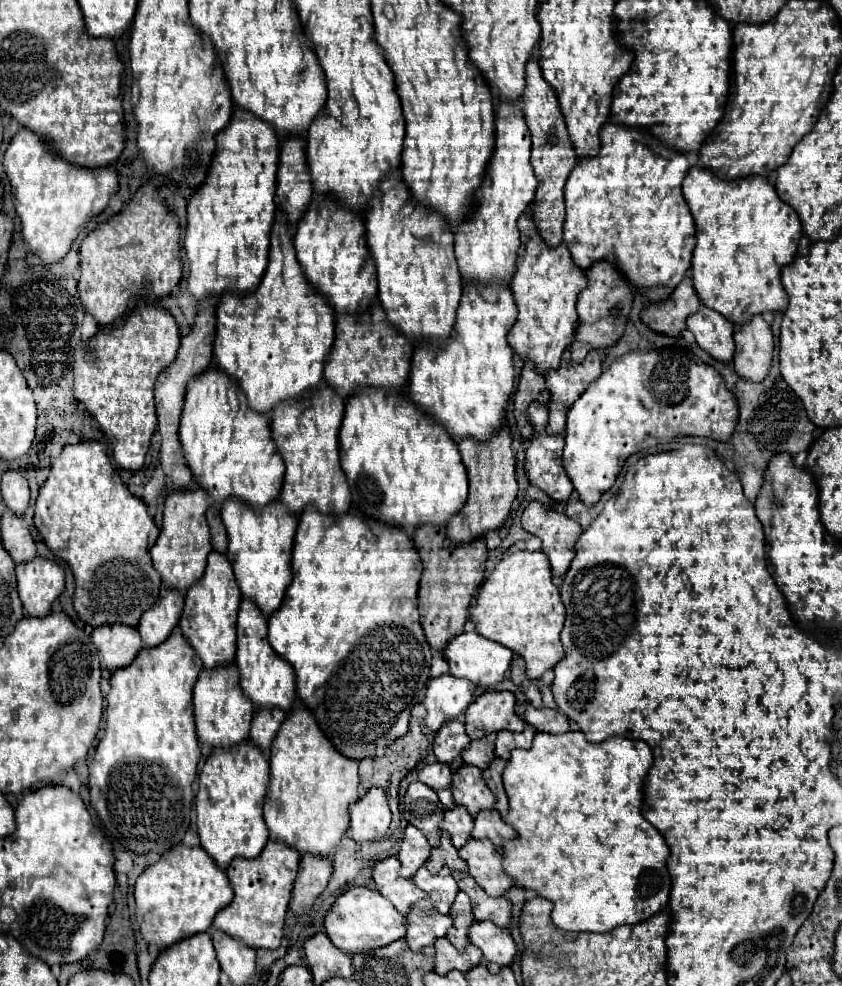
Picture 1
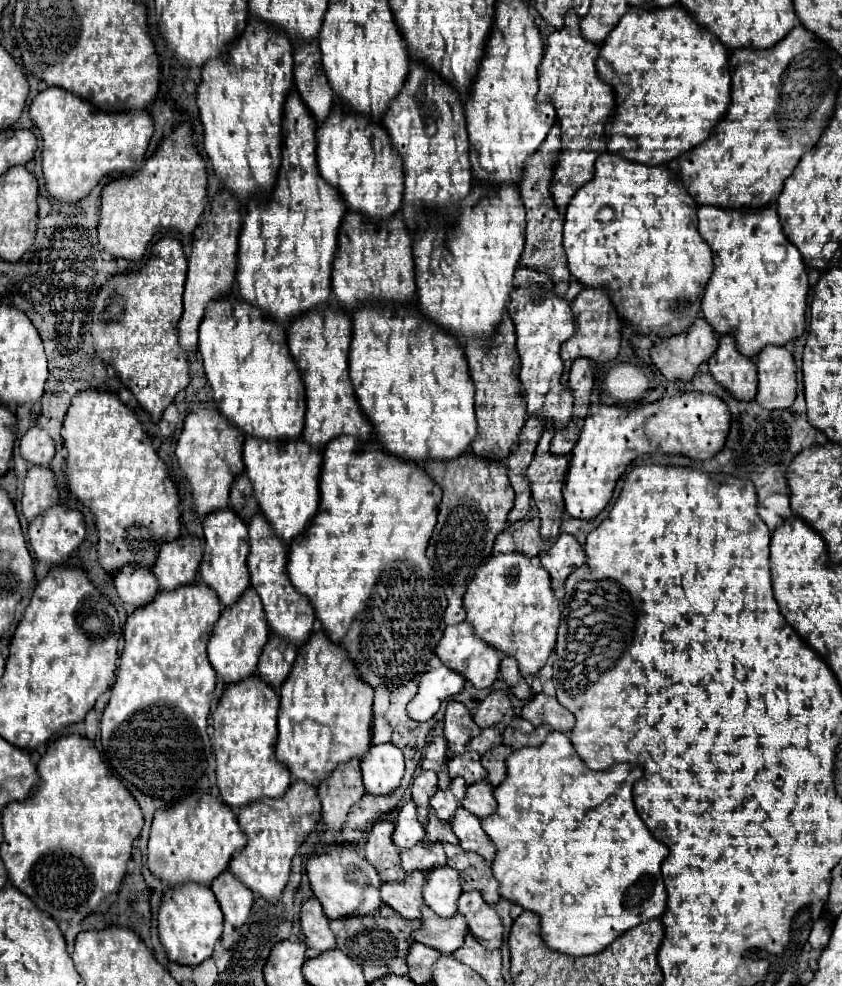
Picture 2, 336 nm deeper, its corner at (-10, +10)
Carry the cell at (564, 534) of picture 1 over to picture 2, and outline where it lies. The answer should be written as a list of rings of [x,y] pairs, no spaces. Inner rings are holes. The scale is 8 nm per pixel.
[[[560,534],[560,538],[552,544],[552,548],[540,554],[540,562],[552,578],[552,588],[564,586],[566,578],[576,568],[580,568],[584,560],[586,560],[586,554],[582,546],[570,534]]]

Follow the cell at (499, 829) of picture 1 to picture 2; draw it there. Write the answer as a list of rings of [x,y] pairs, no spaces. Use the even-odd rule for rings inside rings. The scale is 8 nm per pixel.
[[[478,780],[466,788],[466,796],[462,806],[470,810],[478,818],[486,818],[496,810],[496,800],[492,794],[492,786],[488,780]]]

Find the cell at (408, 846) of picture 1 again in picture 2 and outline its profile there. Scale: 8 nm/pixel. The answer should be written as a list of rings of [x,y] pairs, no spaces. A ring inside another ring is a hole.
[[[410,800],[402,806],[398,820],[396,820],[396,830],[392,834],[392,840],[396,846],[400,848],[412,848],[418,842],[422,842],[422,838],[426,836],[424,826],[418,822],[416,818],[416,804]]]

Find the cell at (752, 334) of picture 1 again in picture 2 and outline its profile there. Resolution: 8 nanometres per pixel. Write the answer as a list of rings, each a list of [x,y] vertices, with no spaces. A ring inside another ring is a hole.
[[[766,346],[756,358],[756,402],[766,410],[786,410],[796,398],[796,364],[786,348]]]

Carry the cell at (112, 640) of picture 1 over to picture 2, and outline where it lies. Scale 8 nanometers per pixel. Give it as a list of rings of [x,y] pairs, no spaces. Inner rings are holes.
[[[126,564],[114,576],[114,582],[116,582],[120,602],[124,602],[126,606],[132,606],[132,608],[138,608],[138,606],[150,602],[156,596],[156,592],[160,590],[154,572],[146,566]]]

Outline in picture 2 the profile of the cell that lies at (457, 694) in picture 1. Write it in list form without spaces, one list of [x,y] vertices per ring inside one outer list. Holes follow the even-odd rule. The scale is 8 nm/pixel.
[[[446,666],[424,672],[418,684],[418,694],[408,702],[408,716],[416,722],[430,720],[438,712],[440,704],[462,692],[462,688],[464,678]]]

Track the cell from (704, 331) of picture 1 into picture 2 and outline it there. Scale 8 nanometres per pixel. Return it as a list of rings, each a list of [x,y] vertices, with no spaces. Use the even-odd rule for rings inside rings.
[[[732,336],[720,338],[720,346],[714,352],[714,356],[708,360],[708,368],[712,378],[734,398],[744,402],[756,398],[756,390],[758,390],[756,366],[750,358],[736,352]]]

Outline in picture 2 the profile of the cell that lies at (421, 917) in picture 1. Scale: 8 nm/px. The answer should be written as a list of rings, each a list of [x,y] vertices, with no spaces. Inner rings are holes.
[[[414,870],[408,874],[402,882],[386,882],[380,888],[380,896],[386,904],[390,904],[398,914],[406,916],[408,920],[420,918],[420,908],[424,904],[422,900],[422,880],[424,874],[420,870]]]

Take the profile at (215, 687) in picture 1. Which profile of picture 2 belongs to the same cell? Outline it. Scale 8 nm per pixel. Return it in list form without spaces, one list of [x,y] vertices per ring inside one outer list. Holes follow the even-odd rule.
[[[250,586],[240,596],[238,602],[224,608],[222,616],[214,624],[214,632],[208,642],[208,658],[210,658],[212,668],[222,676],[222,680],[226,684],[238,682],[238,680],[254,674],[262,648],[268,640],[268,634],[270,634],[270,630],[266,624],[264,610],[262,610],[262,600],[260,600],[258,592]]]

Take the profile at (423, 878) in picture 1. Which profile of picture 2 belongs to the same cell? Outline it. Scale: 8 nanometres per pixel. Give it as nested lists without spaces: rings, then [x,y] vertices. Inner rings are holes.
[[[440,842],[438,844],[430,844],[430,846],[416,844],[412,848],[400,850],[400,862],[402,862],[402,868],[408,874],[412,870],[428,872],[430,868],[438,868],[438,866],[446,864],[446,856],[444,856],[444,850],[442,850]]]

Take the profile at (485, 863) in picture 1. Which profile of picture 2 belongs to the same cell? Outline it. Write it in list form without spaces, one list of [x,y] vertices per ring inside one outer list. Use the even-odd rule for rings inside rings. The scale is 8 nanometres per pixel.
[[[460,806],[456,810],[456,814],[452,816],[450,824],[452,824],[452,830],[458,836],[460,846],[464,850],[472,850],[472,852],[480,854],[482,858],[486,858],[488,862],[494,860],[496,848],[494,848],[492,840],[488,840],[486,832],[482,830],[480,820],[472,812],[466,812],[466,808]]]

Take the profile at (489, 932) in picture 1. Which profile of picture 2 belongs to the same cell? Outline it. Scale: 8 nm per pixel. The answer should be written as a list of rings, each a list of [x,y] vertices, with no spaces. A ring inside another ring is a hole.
[[[478,890],[462,892],[462,896],[458,898],[458,912],[466,916],[470,932],[484,948],[496,950],[502,946],[502,920],[496,914],[494,906],[484,902]]]

